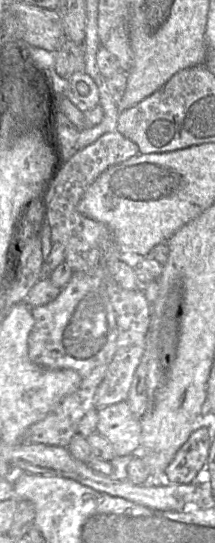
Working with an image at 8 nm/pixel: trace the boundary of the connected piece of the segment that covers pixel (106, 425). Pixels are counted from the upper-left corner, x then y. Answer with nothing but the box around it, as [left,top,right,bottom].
[97,401,141,457]

